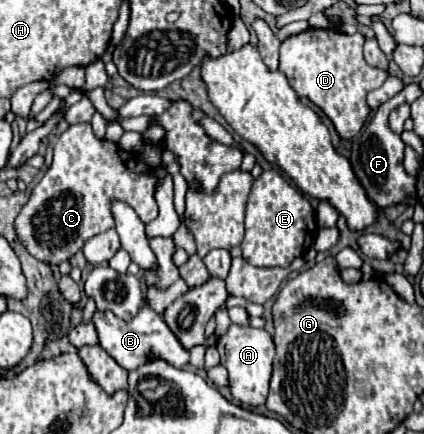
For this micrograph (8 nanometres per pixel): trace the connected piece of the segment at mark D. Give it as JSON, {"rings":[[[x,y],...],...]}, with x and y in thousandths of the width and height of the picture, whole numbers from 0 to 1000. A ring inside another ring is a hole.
{"rings":[[[722,67],[660,99],[660,164],[689,177],[684,196],[703,224],[726,224],[778,270],[807,320],[830,320],[849,306],[877,256],[863,219],[915,177],[915,168],[863,150],[854,127],[858,94],[854,76],[816,81],[788,67]]]}

